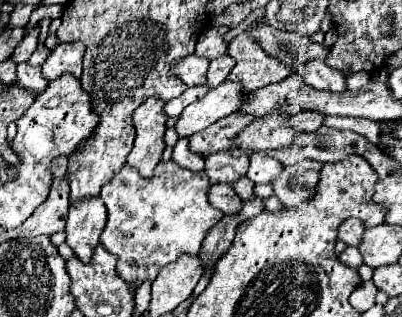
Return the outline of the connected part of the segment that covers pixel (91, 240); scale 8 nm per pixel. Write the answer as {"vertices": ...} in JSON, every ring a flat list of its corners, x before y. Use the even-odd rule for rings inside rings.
{"vertices":[[100,196,78,200,70,206,66,222,66,242,82,262,90,262,94,246,106,226,106,206]]}

